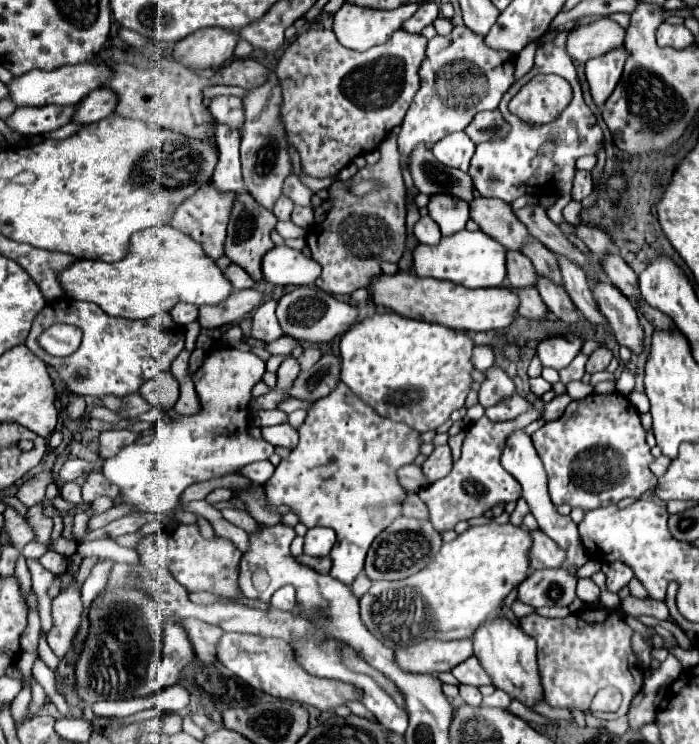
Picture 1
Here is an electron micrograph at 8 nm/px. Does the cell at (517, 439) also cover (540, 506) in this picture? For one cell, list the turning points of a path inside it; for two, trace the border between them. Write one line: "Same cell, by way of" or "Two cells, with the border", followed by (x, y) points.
Same cell, by way of (528, 465)

